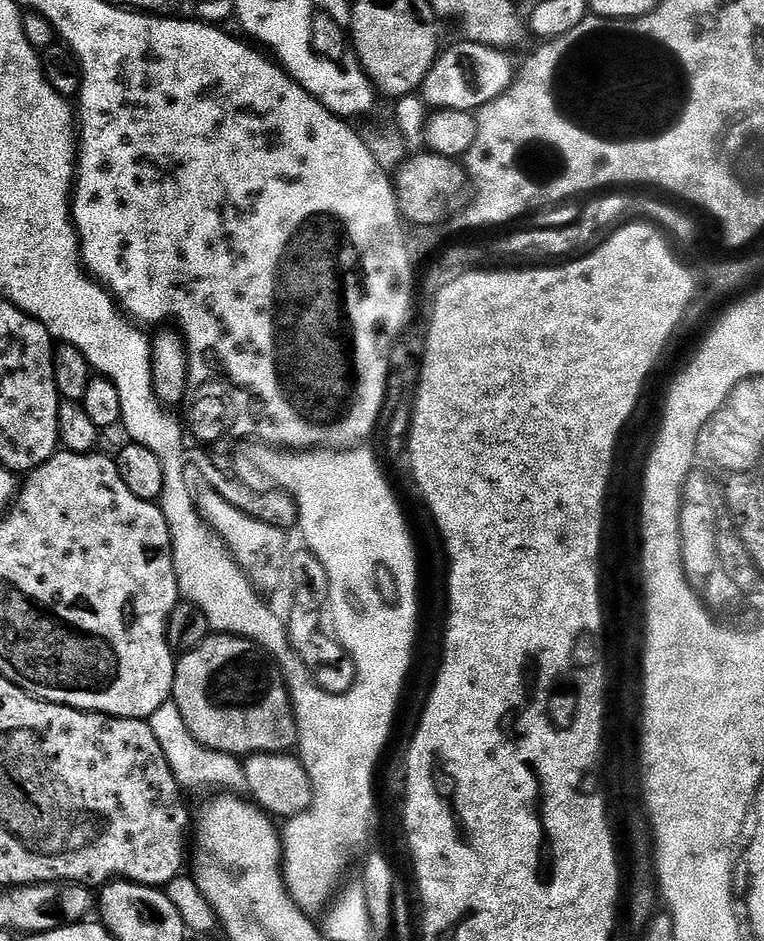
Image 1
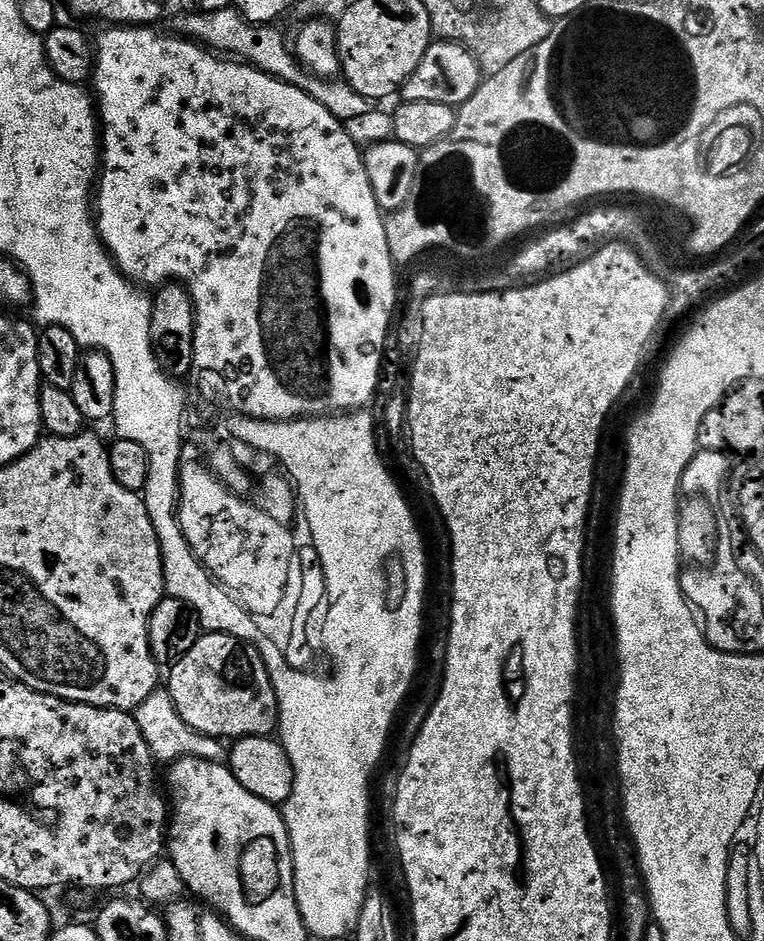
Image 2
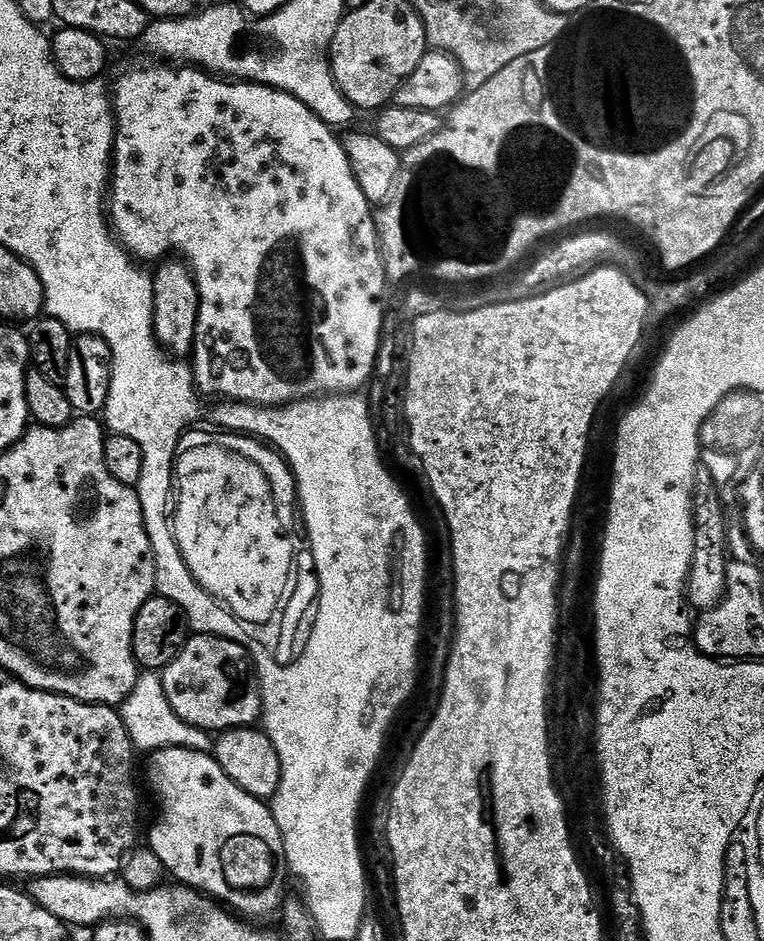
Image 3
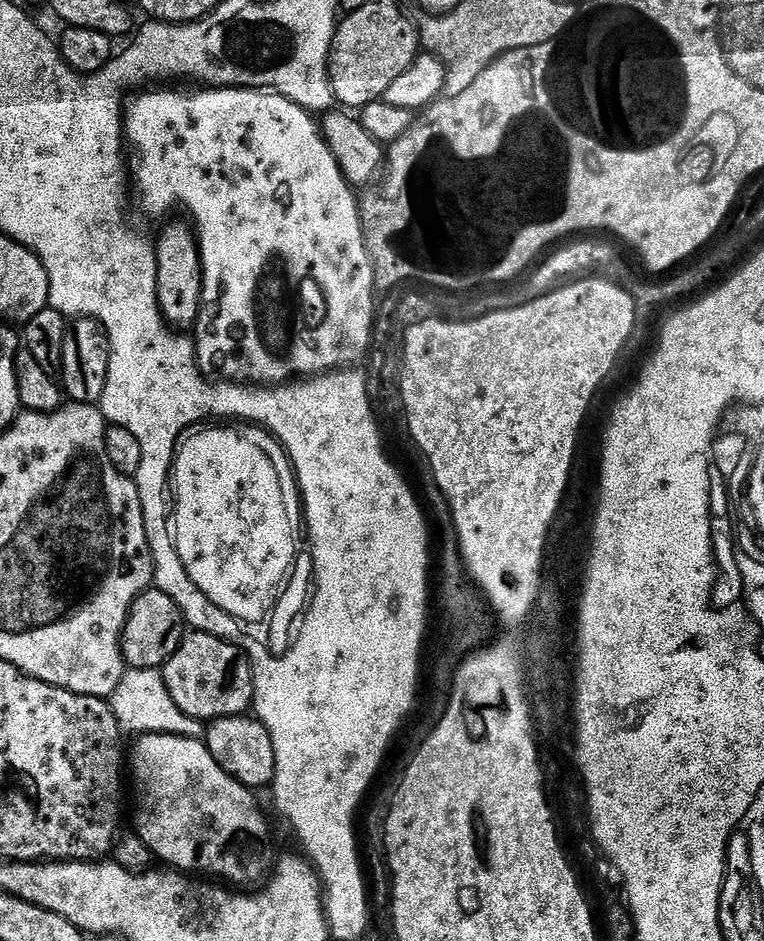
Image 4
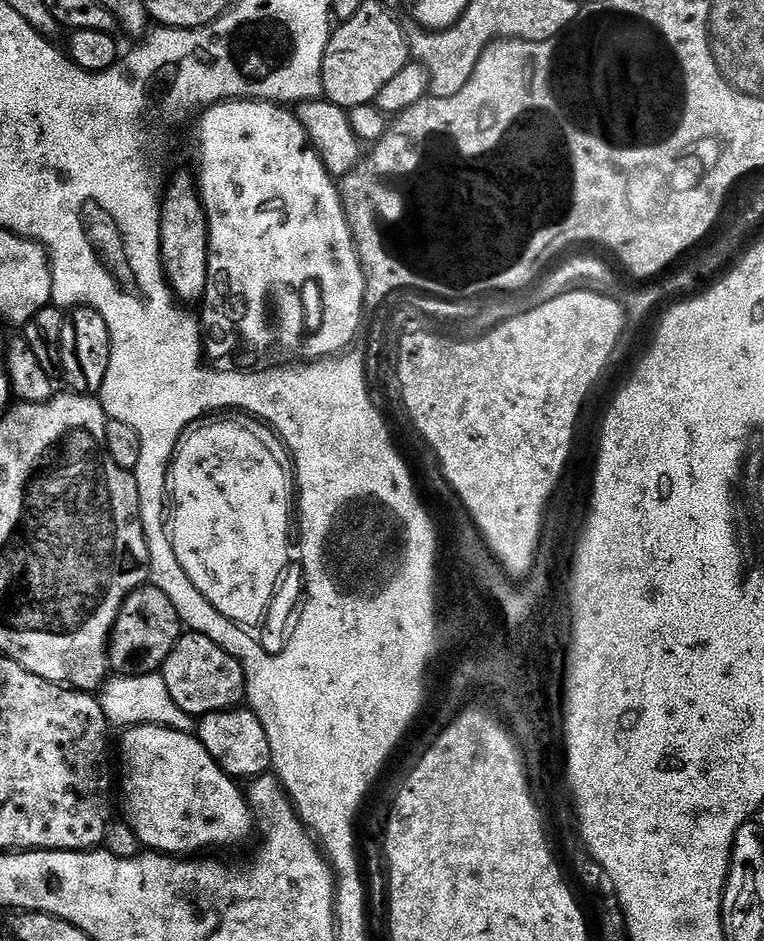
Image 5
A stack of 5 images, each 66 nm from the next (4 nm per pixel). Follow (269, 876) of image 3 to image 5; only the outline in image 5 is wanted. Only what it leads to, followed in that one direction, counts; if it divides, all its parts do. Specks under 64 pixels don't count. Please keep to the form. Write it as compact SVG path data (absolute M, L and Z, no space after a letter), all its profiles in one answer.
M140 724L136 728L129 728L123 733L120 740L120 768L118 764L118 792L124 795L124 815L123 819L132 828L134 834L140 840L145 849L158 852L166 856L179 856L181 858L191 857L193 854L204 854L207 848L236 848L239 844L244 844L248 839L254 836L254 817L252 810L248 806L245 793L239 788L237 781L233 777L227 776L210 758L206 746L202 746L199 735L190 732L179 732L170 730L162 726L153 724Z

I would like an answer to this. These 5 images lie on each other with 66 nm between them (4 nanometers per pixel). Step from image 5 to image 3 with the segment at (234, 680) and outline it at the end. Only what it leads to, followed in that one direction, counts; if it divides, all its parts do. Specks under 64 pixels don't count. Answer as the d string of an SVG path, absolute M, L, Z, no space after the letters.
M193 635L191 639L188 645L185 643L181 647L177 656L162 672L166 698L170 698L170 706L174 706L178 718L209 734L255 725L261 719L263 696L260 693L259 678L251 652L238 642L223 640L217 636Z

